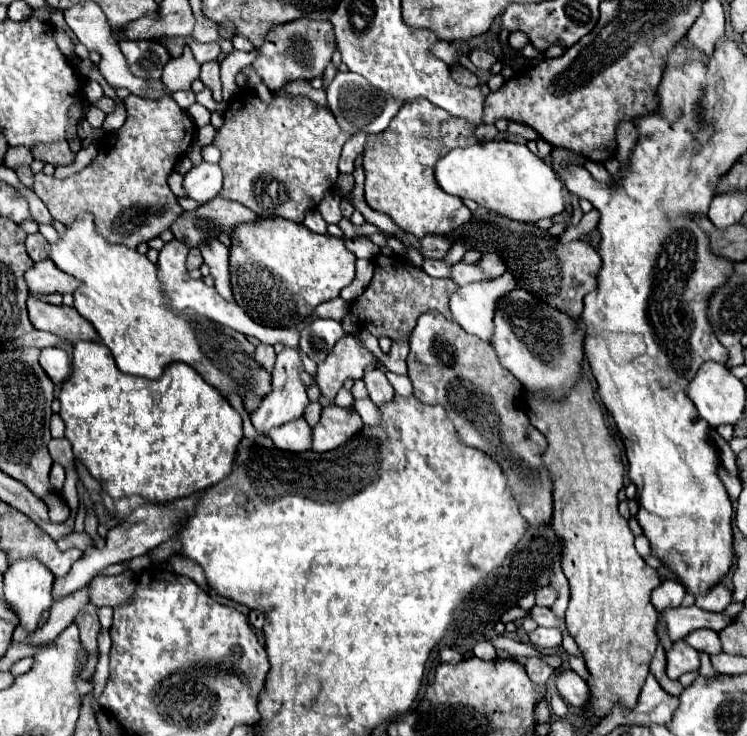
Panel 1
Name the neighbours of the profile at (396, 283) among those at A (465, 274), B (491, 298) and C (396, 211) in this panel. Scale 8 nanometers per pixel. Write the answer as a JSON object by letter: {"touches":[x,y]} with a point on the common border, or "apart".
{"A":{"touches":[455,281]},"B":{"touches":[449,301]},"C":"apart"}

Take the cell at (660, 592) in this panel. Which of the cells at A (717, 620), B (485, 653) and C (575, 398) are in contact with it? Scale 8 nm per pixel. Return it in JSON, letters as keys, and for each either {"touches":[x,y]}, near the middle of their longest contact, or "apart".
{"A":{"touches":[669,607]},"B":"apart","C":{"touches":[650,598]}}

